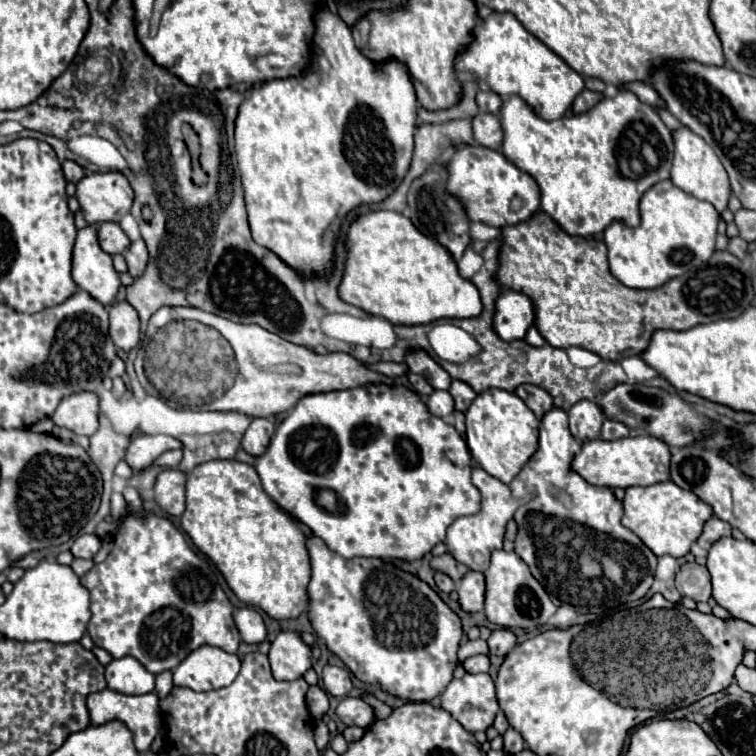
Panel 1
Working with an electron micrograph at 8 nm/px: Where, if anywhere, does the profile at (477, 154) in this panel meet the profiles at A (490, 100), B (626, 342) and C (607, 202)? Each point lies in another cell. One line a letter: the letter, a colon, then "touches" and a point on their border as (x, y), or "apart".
A: apart
B: touches (521, 222)
C: touches (524, 172)

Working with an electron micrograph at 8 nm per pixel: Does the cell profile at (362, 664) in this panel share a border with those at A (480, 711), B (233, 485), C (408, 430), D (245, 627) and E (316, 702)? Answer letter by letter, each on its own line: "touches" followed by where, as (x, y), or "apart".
A: touches (446, 686)
B: touches (310, 576)
C: touches (345, 556)
D: apart
E: apart

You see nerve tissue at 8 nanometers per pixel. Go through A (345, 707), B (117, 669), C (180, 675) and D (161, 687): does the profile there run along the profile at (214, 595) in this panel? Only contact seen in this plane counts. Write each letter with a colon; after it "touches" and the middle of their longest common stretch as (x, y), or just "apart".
A: apart
B: touches (138, 660)
C: touches (201, 646)
D: touches (162, 671)

